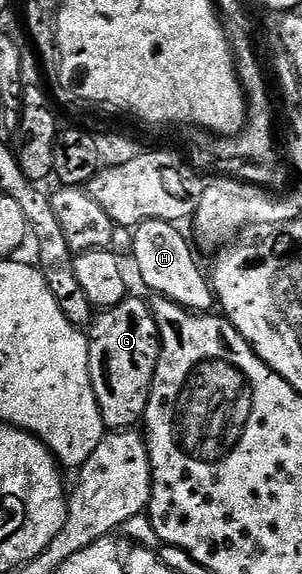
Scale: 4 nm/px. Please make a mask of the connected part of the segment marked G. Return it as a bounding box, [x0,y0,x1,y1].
[90,297,160,429]

